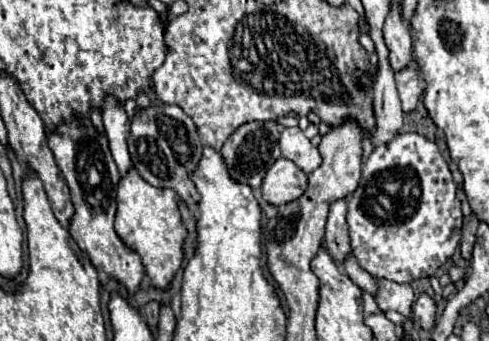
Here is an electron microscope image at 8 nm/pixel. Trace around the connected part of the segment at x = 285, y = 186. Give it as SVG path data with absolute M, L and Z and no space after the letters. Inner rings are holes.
M279 157L267 171L261 193L263 199L275 207L283 207L299 199L307 189L307 175L289 159Z

